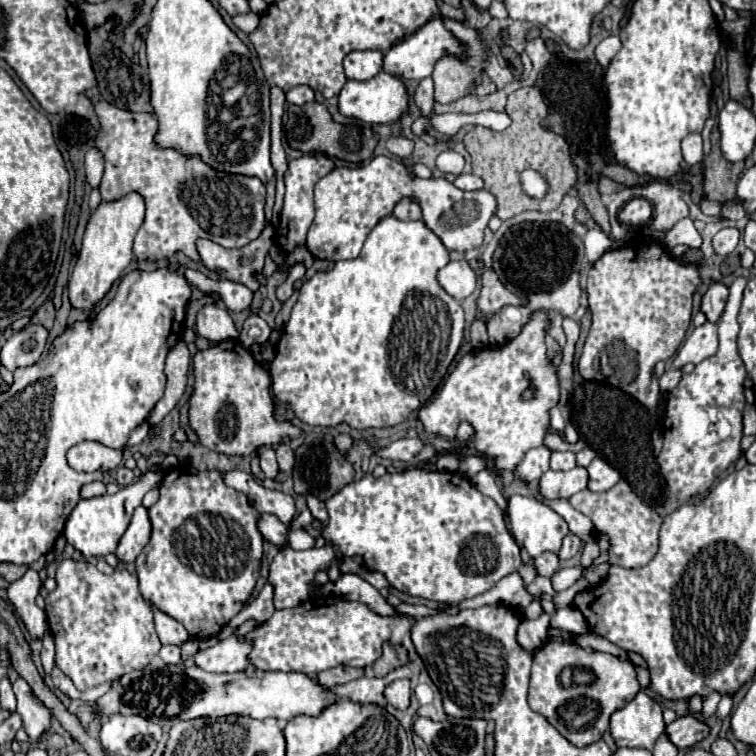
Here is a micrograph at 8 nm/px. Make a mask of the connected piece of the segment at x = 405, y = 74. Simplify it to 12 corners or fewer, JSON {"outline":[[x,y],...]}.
{"outline":[[433,18],[383,56],[383,72],[423,80],[461,44]]}

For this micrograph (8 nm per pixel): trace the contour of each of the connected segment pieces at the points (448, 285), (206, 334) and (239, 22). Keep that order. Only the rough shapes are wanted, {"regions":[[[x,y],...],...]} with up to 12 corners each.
{"regions":[[[451,260],[439,270],[439,284],[461,302],[477,286],[467,260]],[[205,304],[197,312],[197,334],[211,342],[237,338],[225,308]],[[255,12],[233,16],[233,24],[245,34],[253,32],[259,24]]]}

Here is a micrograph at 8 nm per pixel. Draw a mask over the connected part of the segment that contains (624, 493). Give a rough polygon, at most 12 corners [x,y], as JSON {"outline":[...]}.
{"outline":[[625,480],[569,502],[611,540],[609,564],[641,568],[663,518]]}

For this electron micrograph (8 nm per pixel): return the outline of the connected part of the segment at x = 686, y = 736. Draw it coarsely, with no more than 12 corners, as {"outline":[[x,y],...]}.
{"outline":[[689,714],[667,724],[665,734],[677,748],[691,748],[709,726]]}

